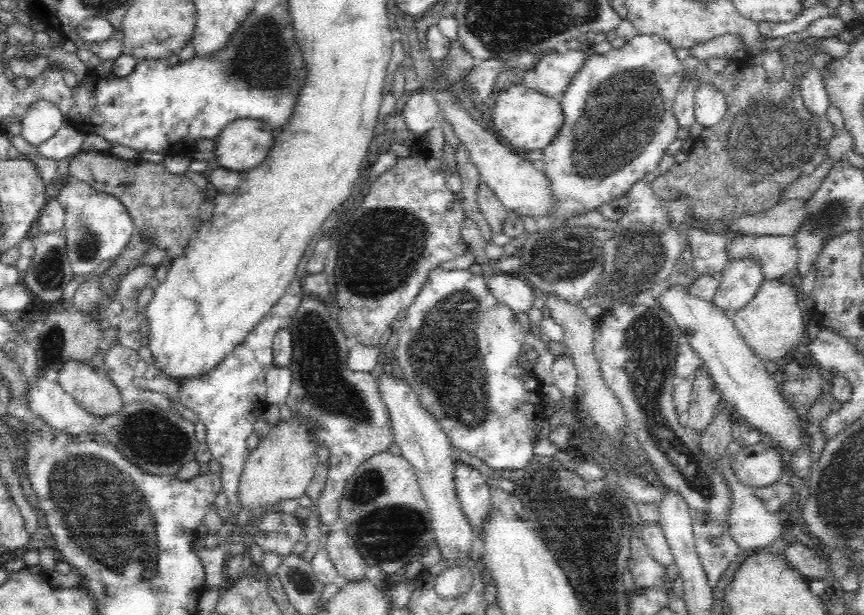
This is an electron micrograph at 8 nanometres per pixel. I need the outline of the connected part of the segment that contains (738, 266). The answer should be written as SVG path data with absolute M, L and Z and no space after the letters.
M742 258L731 262L712 301L720 310L732 314L754 298L764 280L760 260Z

